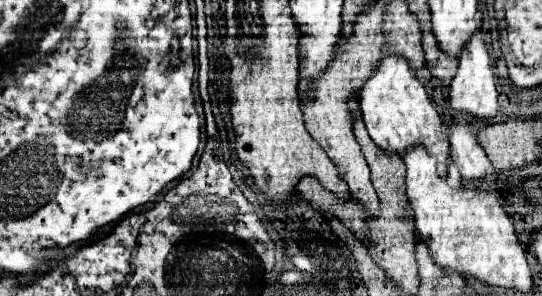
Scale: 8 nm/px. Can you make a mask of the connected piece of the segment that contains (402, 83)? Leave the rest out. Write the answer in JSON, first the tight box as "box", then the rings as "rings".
{"box":[360,55,448,175],"rings":[[[384,55],[372,75],[364,83],[360,91],[360,109],[364,125],[372,137],[372,141],[392,153],[402,153],[408,145],[422,143],[430,155],[438,161],[438,173],[446,175],[446,159],[448,155],[448,139],[442,129],[442,119],[434,105],[430,103],[424,85],[414,75],[408,59],[402,55]]]}

